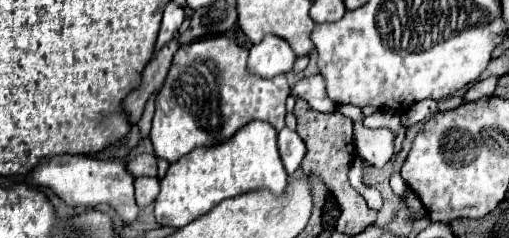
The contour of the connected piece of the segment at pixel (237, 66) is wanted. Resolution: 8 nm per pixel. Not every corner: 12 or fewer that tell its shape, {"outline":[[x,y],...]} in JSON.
{"outline":[[228,37],[176,51],[154,155],[176,163],[258,119],[284,127],[286,75]]}

